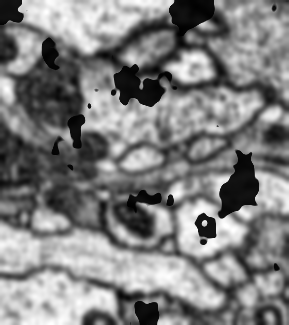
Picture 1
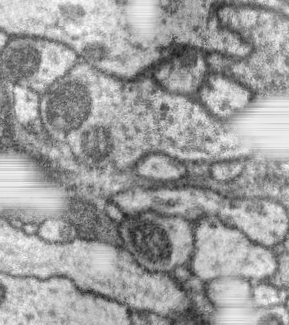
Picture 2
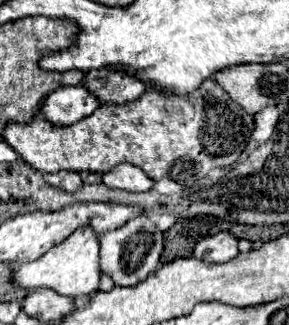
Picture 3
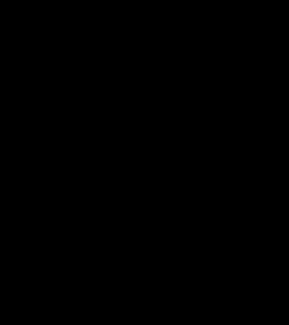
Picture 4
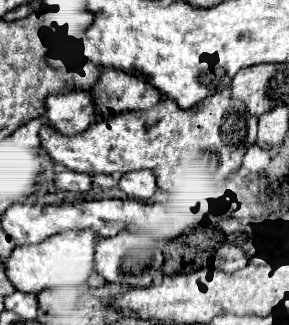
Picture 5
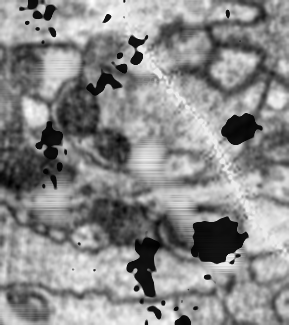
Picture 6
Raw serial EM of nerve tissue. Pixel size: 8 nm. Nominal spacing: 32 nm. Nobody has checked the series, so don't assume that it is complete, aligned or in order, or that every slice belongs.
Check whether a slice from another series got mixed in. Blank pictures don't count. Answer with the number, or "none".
none

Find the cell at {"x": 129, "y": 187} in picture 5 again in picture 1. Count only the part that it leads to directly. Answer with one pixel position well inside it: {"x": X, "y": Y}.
{"x": 140, "y": 159}

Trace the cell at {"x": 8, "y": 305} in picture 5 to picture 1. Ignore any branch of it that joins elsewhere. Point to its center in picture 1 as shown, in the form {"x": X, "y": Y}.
{"x": 270, "y": 284}

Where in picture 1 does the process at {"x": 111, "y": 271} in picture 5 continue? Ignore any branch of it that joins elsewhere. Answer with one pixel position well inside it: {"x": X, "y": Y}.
{"x": 135, "y": 220}

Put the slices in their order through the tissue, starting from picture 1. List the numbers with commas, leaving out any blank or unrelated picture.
1, 3, 2, 6, 5

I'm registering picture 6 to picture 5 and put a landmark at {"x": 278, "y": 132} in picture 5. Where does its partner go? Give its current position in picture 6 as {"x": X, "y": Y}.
{"x": 29, "y": 118}

